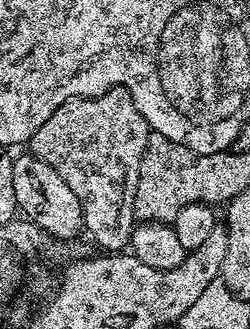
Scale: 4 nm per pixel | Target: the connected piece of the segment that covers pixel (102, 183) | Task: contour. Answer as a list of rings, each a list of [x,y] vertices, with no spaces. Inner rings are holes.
[[[116,88],[107,90],[103,94],[99,94],[95,98],[71,98],[65,104],[61,104],[61,108],[57,108],[57,112],[53,112],[49,116],[49,120],[45,120],[45,124],[41,124],[41,128],[37,128],[35,135],[31,137],[29,143],[30,153],[40,158],[45,164],[49,164],[49,168],[53,168],[53,172],[57,172],[57,176],[61,176],[61,180],[65,180],[65,184],[69,184],[69,189],[73,191],[73,196],[77,196],[77,200],[81,204],[81,212],[83,213],[83,225],[86,233],[91,233],[91,238],[100,246],[103,252],[123,252],[130,247],[131,234],[137,225],[135,217],[135,193],[137,192],[137,176],[141,172],[141,156],[145,156],[145,148],[147,147],[147,135],[149,127],[145,116],[141,116],[141,112],[137,112],[137,104],[133,104],[129,91]]]

